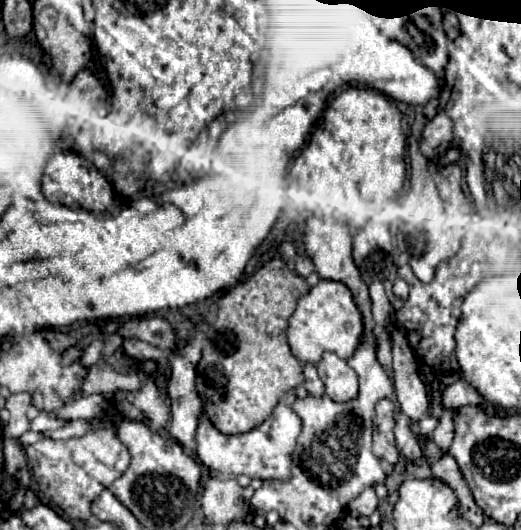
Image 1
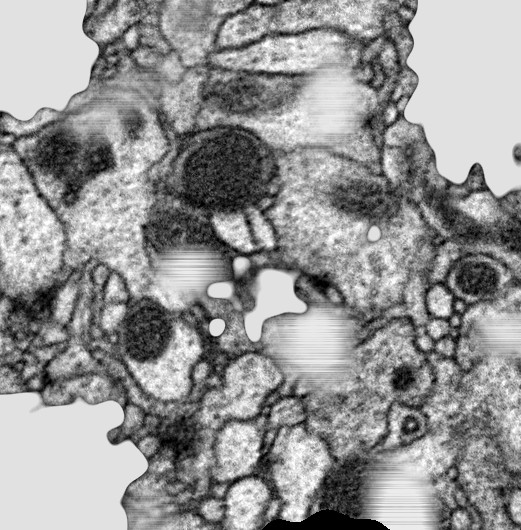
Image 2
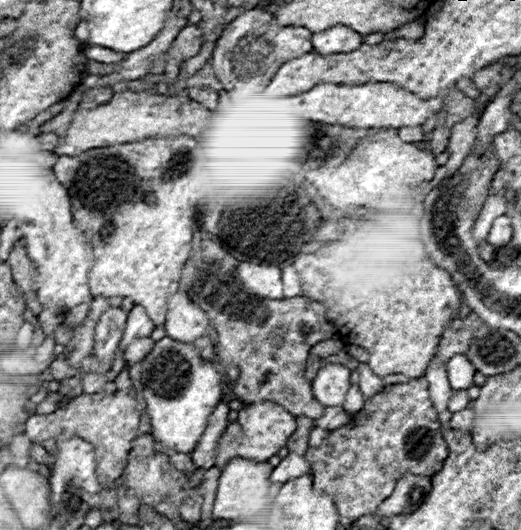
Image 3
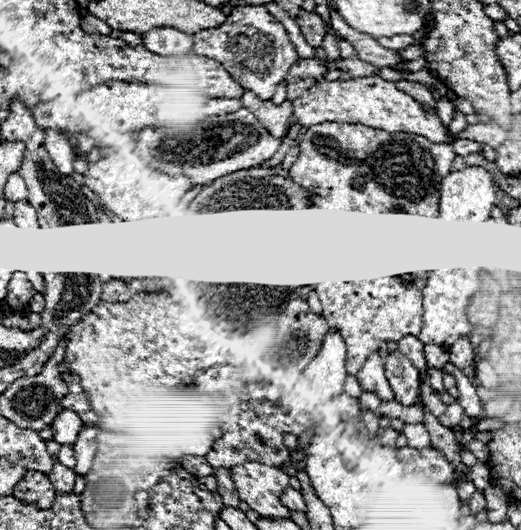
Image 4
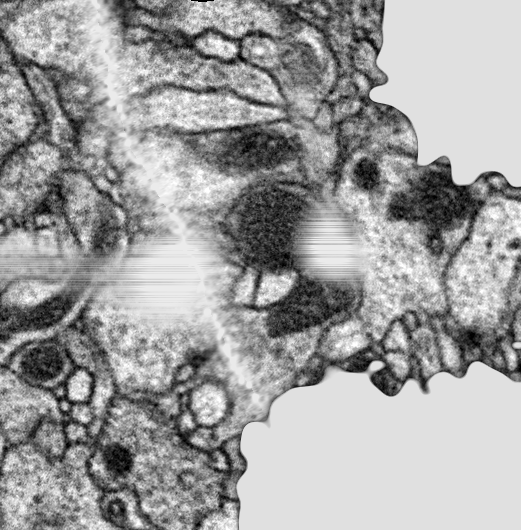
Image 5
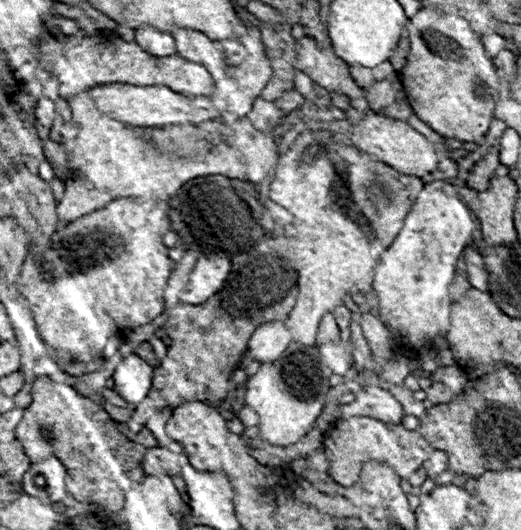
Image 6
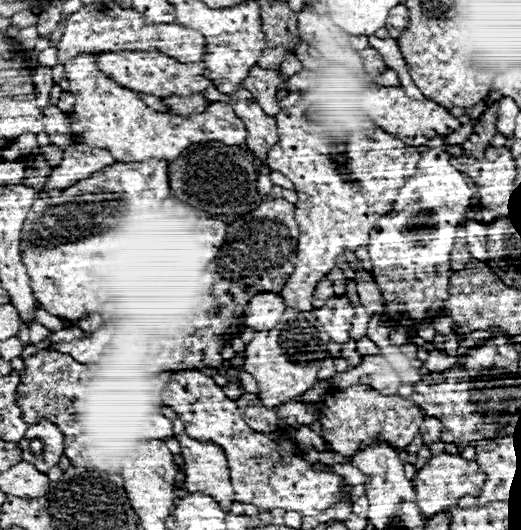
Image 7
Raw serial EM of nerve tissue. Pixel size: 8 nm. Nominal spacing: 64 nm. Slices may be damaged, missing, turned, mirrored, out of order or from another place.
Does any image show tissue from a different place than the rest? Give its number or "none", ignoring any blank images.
1

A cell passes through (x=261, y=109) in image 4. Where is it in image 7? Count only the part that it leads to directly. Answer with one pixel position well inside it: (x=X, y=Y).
(x=262, y=129)

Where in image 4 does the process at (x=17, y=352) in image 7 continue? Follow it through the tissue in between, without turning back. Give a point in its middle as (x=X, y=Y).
(x=66, y=455)

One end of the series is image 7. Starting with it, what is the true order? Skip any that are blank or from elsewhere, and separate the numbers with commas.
7, 6, 2, 5, 3, 4

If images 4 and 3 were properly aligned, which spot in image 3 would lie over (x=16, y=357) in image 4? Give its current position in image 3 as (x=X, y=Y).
(x=506, y=305)

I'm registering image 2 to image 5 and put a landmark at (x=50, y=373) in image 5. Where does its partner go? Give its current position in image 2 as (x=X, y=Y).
(x=468, y=288)

